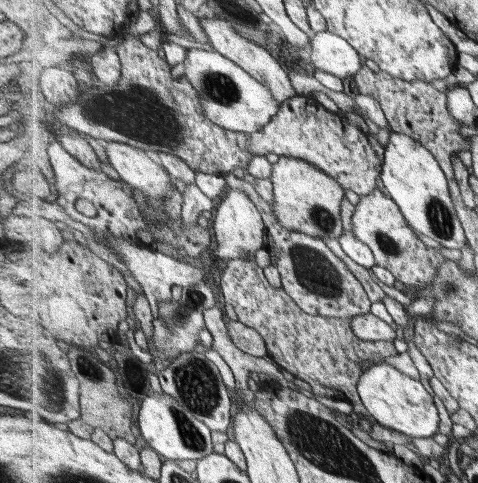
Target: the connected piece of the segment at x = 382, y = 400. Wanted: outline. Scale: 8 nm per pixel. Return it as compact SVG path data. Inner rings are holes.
M384 363L365 369L358 389L365 406L379 424L411 438L431 438L439 432L441 416L433 394L429 394L419 380L413 380L411 376L399 372L395 366Z

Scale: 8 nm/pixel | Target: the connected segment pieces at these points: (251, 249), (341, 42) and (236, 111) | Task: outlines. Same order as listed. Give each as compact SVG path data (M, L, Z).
M230 187L227 195L221 199L217 207L212 226L218 243L214 254L223 261L245 259L247 254L255 254L257 250L265 248L266 224L264 217L244 190Z
M328 30L311 35L311 63L316 70L324 70L339 78L354 77L362 71L360 52L342 36Z
M199 48L187 50L185 77L200 92L201 108L205 114L224 129L235 132L259 132L265 128L281 111L282 104L275 100L273 91L248 73L229 57L219 51Z

